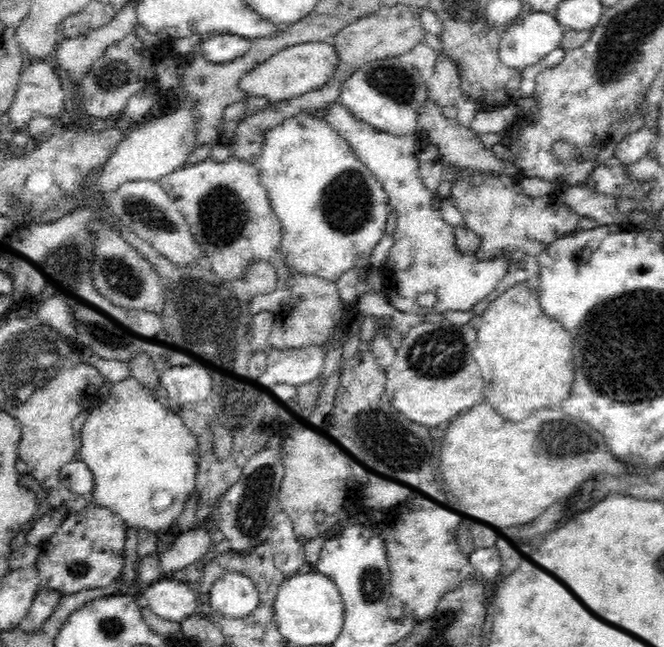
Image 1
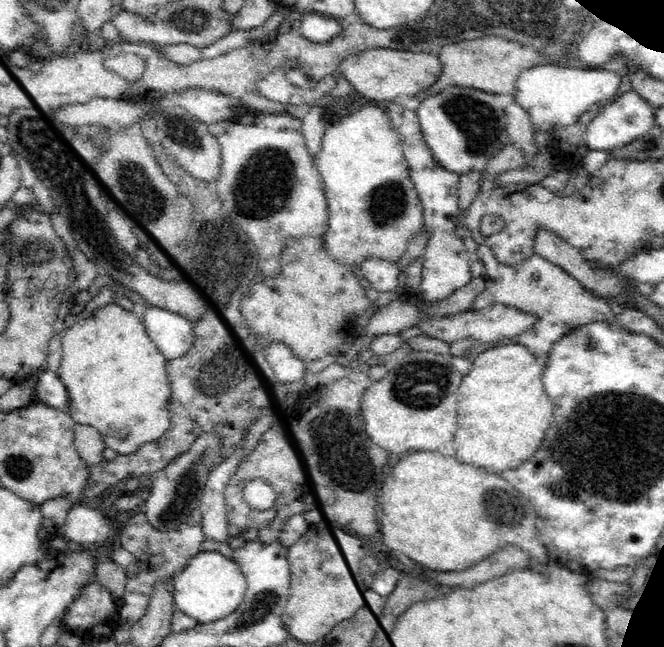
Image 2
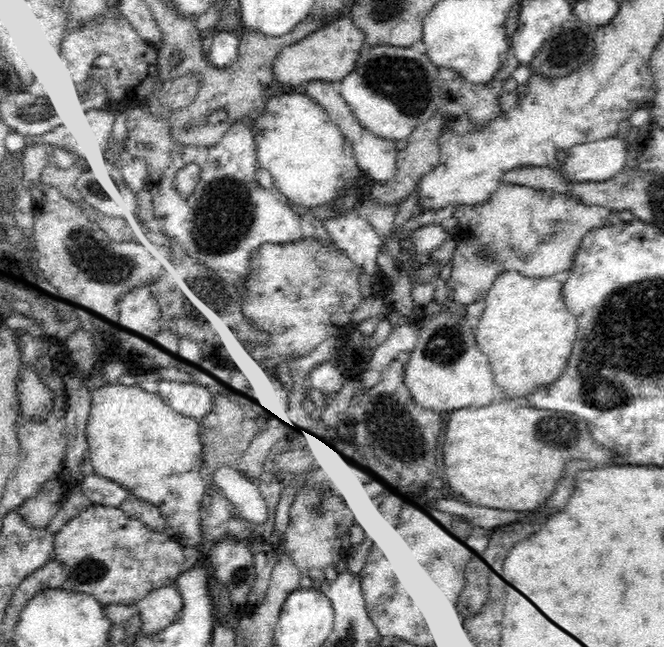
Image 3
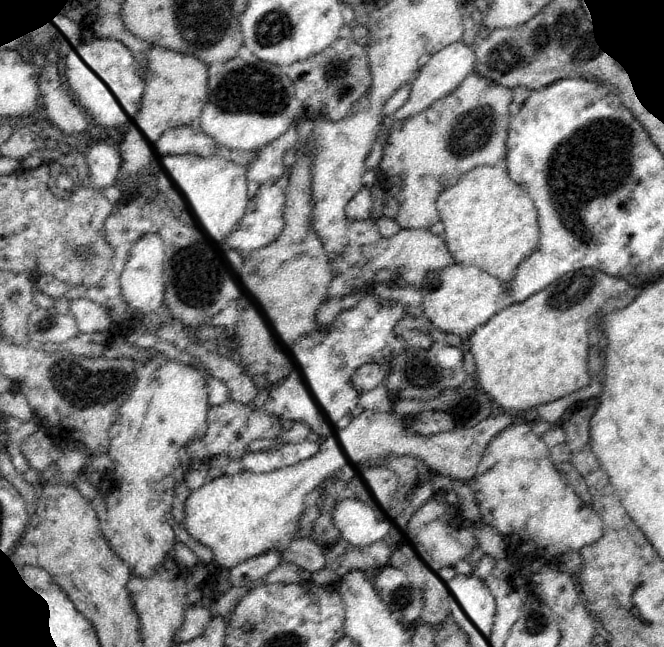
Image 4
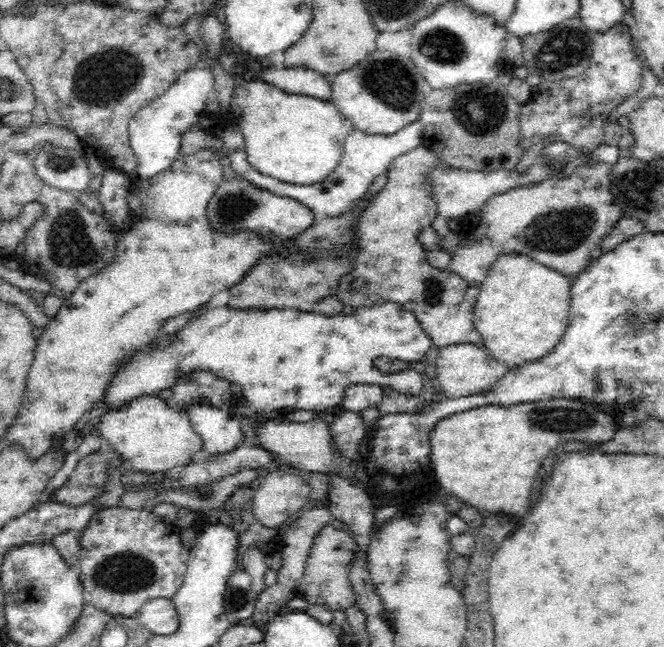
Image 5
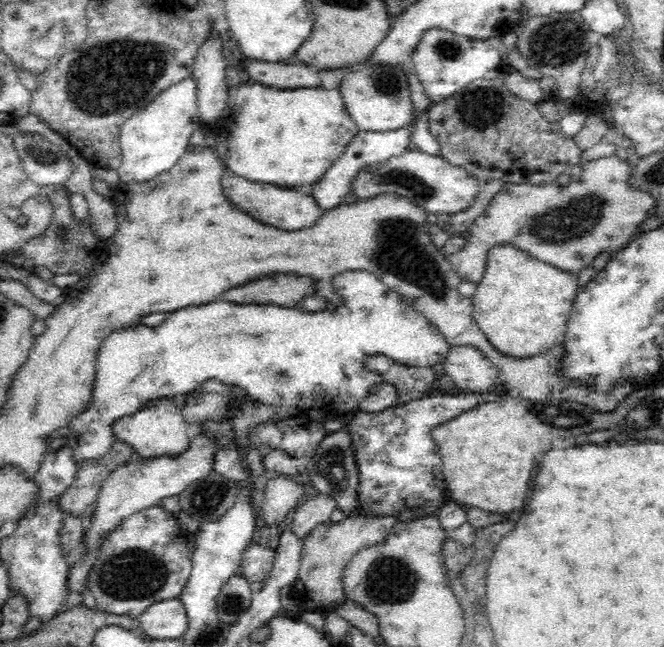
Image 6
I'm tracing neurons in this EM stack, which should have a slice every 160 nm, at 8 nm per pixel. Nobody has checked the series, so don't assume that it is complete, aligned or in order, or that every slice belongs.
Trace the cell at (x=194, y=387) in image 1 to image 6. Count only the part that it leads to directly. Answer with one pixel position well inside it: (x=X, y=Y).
(x=219, y=545)

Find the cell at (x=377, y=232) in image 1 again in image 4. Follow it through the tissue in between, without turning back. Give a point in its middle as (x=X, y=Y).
(x=205, y=200)

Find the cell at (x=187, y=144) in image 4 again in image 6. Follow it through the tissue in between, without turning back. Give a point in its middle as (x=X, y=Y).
(x=285, y=75)

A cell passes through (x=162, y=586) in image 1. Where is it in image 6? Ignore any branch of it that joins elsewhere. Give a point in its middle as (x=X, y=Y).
(x=166, y=620)

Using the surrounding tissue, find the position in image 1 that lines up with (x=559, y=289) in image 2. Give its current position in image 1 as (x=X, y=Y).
(x=532, y=214)

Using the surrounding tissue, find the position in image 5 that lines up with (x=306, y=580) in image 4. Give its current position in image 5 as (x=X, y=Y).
(x=166, y=528)

